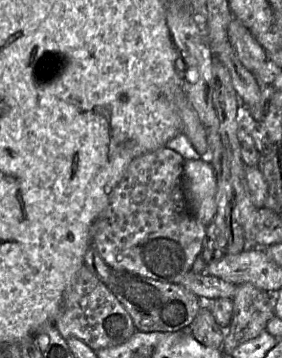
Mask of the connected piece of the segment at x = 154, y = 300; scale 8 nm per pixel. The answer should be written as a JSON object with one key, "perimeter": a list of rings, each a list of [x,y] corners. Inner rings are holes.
{"perimeter":[[[112,269],[108,288],[114,293],[142,332],[175,332],[188,328],[196,317],[202,300],[181,284],[166,283],[127,271]]]}

